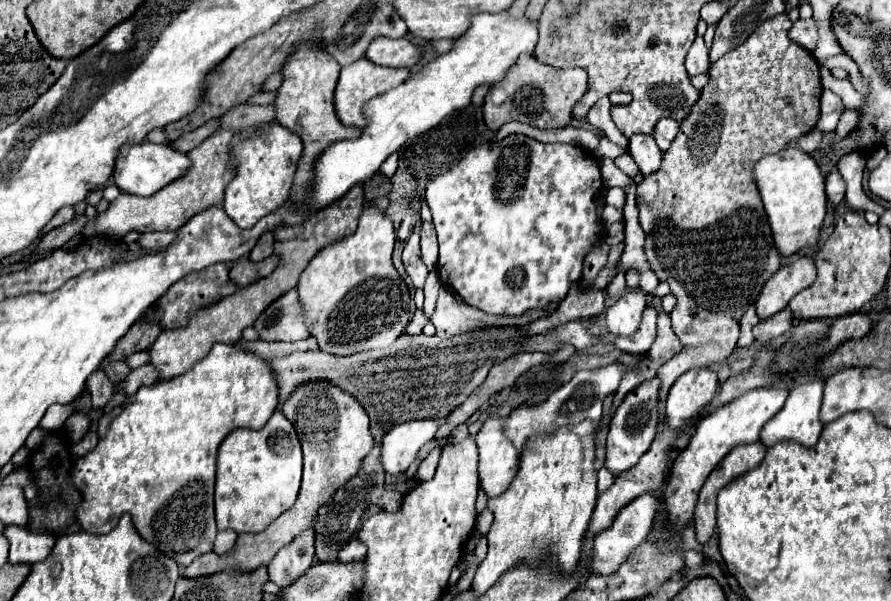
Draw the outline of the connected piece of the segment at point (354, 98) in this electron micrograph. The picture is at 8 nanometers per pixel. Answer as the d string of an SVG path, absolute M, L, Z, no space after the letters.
M360 59L348 67L342 67L340 71L340 79L338 79L338 85L336 85L336 113L338 113L338 119L344 123L344 125L356 125L356 127L364 127L366 119L364 119L364 103L380 93L386 93L388 89L394 89L398 87L400 83L404 83L406 79L410 77L410 69L390 69L390 67L380 67L380 65L374 65L372 61L368 59Z

